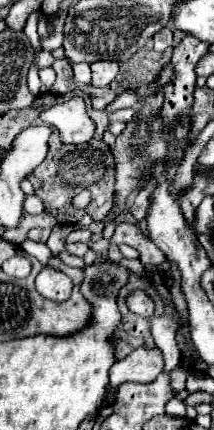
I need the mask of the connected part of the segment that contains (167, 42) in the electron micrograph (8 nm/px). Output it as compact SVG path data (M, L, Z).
M162 29L162 31L158 31L156 37L152 39L152 43L154 43L154 51L162 53L164 49L172 47L172 31L170 31L170 29Z

